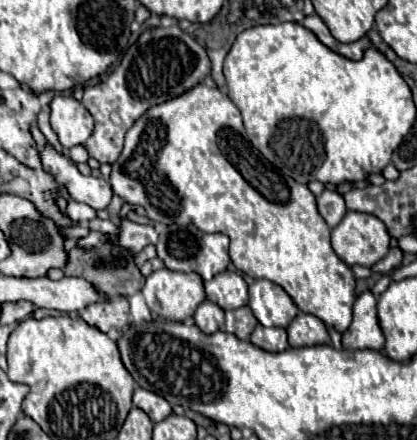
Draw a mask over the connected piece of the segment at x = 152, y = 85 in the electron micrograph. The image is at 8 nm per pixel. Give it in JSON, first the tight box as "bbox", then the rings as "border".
{"bbox":[81,25,211,163],"border":[[[179,25],[169,29],[151,27],[141,33],[137,43],[133,43],[121,63],[107,75],[107,79],[87,85],[81,103],[89,109],[95,119],[95,131],[85,143],[85,149],[99,163],[113,163],[123,149],[123,135],[147,111],[157,103],[173,99],[183,91],[189,91],[197,83],[203,83],[211,75],[211,65],[205,49],[187,35]]]}

